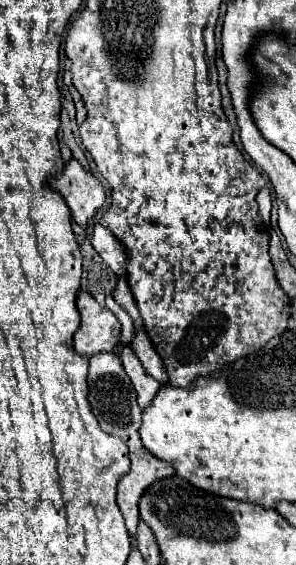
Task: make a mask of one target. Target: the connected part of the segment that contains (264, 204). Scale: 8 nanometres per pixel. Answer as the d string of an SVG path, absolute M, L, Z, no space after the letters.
M266 187L260 189L260 193L258 193L258 207L260 207L260 215L262 215L264 225L270 227L270 209L272 209L272 201L270 201L270 191L268 191Z

